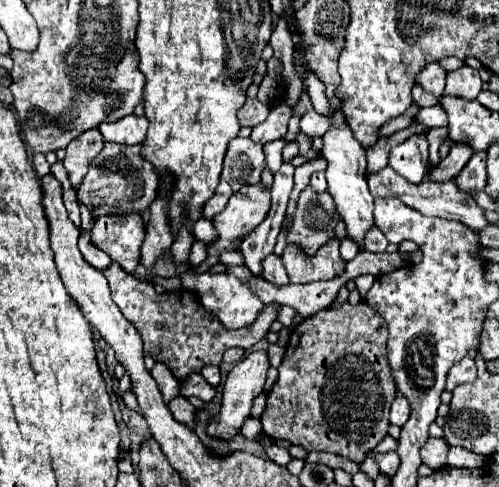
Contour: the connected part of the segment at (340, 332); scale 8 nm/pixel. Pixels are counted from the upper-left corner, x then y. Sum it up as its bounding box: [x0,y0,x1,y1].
[260,302,396,464]

